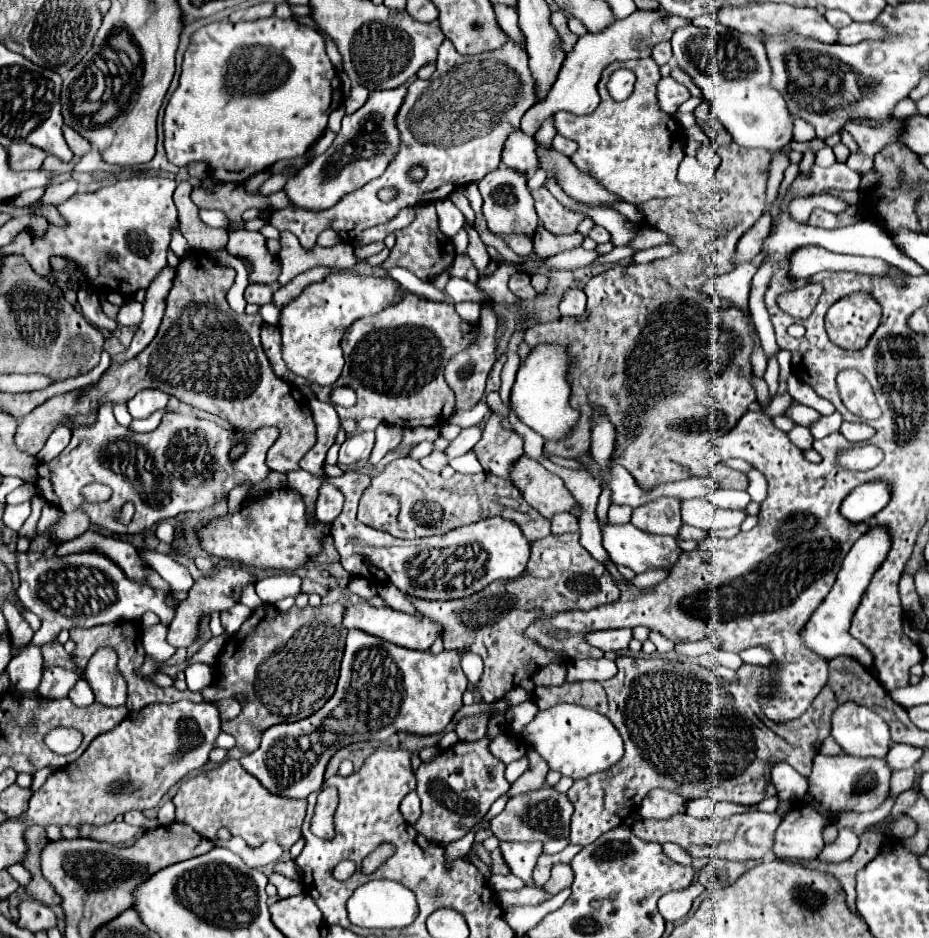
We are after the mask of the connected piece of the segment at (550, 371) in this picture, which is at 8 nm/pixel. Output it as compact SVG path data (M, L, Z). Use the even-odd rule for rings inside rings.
M538 345L530 351L526 363L518 369L516 381L510 395L510 405L516 409L518 417L538 431L544 439L564 437L578 421L578 411L568 405L570 385L566 381L568 357L566 351L558 345Z

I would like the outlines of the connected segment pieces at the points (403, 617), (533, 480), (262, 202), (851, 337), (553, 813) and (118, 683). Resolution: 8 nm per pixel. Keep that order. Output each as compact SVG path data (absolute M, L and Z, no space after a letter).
M366 601L364 603L358 603L358 605L352 605L352 607L346 607L346 613L344 613L344 627L348 631L352 629L360 629L368 635L374 635L374 637L380 637L384 641L390 641L398 647L406 647L406 649L418 649L418 651L426 651L434 639L438 635L442 635L442 627L430 619L416 619L412 615L406 615L406 613L400 613L400 611L394 611L394 609L376 609L372 605L368 605Z
M526 455L514 465L512 481L524 493L524 499L546 519L552 519L556 513L572 513L578 505L558 475L552 475Z
M214 185L212 193L206 193L204 189L194 189L192 191L192 201L196 203L196 207L208 207L208 209L220 209L230 225L228 231L236 231L236 229L244 229L244 221L242 213L250 208L258 208L260 210L278 210L284 208L279 202L286 201L289 205L288 197L278 191L274 195L248 195L243 185Z
M868 293L850 295L846 297L846 302L837 301L825 316L828 337L838 347L852 351L868 345L878 323L880 305Z
M550 787L516 795L506 803L506 809L490 821L492 833L500 841L550 841L550 839L568 839L570 835L570 817L572 803L566 795L552 791Z
M98 649L86 669L86 681L92 683L94 695L98 703L104 705L122 705L126 703L126 685L124 677L116 669L116 653L114 649Z

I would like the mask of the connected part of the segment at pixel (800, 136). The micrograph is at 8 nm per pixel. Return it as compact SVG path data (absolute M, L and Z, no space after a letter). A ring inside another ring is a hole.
M794 119L794 141L810 141L814 139L814 129L810 123L802 121L802 119Z

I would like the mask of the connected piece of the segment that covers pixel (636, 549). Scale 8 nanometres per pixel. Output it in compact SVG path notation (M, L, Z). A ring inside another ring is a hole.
M632 523L626 525L604 525L602 527L602 545L608 551L610 559L616 561L618 565L628 565L636 573L644 573L650 569L666 569L672 571L676 565L676 559L680 559L682 549L678 547L678 541L674 537L664 537L664 535L652 535L636 529Z

